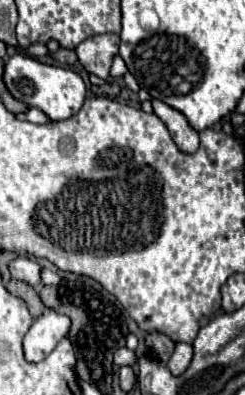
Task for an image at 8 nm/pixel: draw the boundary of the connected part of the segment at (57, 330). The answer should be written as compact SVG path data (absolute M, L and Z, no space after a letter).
M45 309L39 317L33 319L33 325L29 327L23 347L25 347L25 357L31 363L43 361L55 345L69 333L71 319L67 315L61 315L53 309Z

